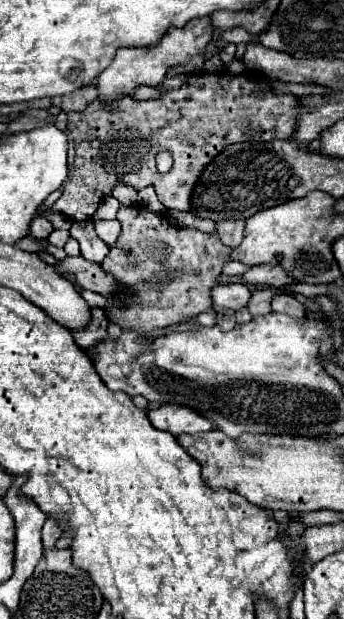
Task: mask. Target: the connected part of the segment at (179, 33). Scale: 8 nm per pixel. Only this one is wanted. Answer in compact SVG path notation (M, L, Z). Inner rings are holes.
M202 17L202 19L190 21L182 29L170 29L156 47L118 49L108 69L104 69L102 75L98 77L98 83L96 83L98 99L110 105L120 95L132 95L140 85L160 85L172 67L176 71L188 71L188 73L200 71L204 67L204 51L212 35L214 35L214 29L210 25L210 17Z

